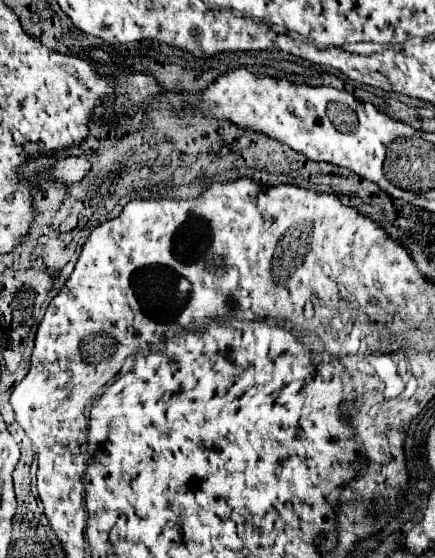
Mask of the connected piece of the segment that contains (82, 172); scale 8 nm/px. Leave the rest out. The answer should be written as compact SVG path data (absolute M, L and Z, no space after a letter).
M60 157L50 175L64 185L76 185L88 175L88 171L90 163L84 157Z

